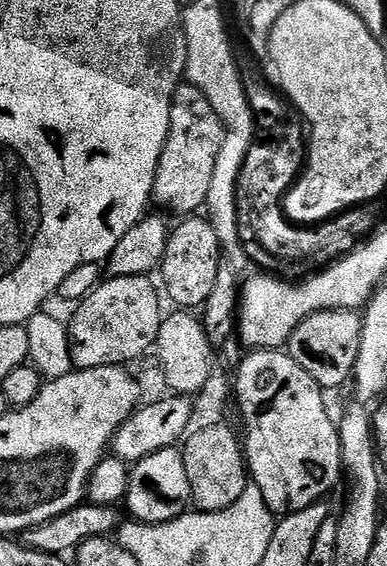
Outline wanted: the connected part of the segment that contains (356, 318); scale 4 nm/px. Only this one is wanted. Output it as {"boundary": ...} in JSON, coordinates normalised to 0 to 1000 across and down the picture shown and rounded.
{"boundary":[[[922,548],[809,549],[786,560],[749,595],[744,622],[778,652],[811,668],[835,687],[884,684],[907,675],[915,634],[922,631],[925,595],[935,564]]]}

